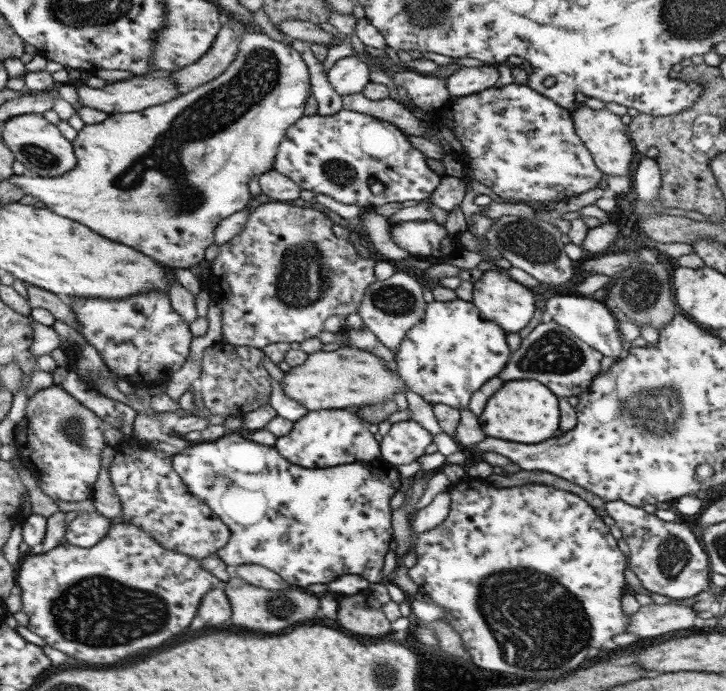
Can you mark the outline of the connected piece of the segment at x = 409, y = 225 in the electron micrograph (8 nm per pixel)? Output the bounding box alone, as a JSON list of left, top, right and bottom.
[388,221,465,262]

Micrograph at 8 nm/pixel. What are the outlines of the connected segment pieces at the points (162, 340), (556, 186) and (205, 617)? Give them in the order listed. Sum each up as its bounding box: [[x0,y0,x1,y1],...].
[[69,294,192,388],[446,83,603,204],[191,588,230,626]]

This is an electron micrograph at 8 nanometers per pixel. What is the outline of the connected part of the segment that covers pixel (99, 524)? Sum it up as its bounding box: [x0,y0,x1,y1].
[64,513,111,548]

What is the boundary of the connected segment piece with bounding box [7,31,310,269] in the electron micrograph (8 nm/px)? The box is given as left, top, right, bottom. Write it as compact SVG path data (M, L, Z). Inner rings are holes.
M246 31L239 38L237 54L233 62L227 68L201 86L175 97L172 101L163 102L155 106L148 106L139 112L110 113L105 120L93 125L83 125L78 134L71 141L74 155L77 158L75 166L65 174L58 177L40 177L24 172L22 175L12 174L7 180L16 189L23 190L24 194L35 196L37 200L47 206L47 210L71 218L93 232L97 232L103 238L109 238L119 244L127 244L133 250L139 250L141 254L147 254L149 258L155 258L157 262L173 268L189 269L191 266L204 260L204 250L214 244L214 228L219 220L227 218L233 212L245 209L247 200L251 198L247 189L247 182L253 176L265 174L272 170L272 164L277 152L278 142L285 136L285 131L303 114L303 105L310 94L310 80L307 65L300 54L290 46L281 42L275 42L263 33Z

